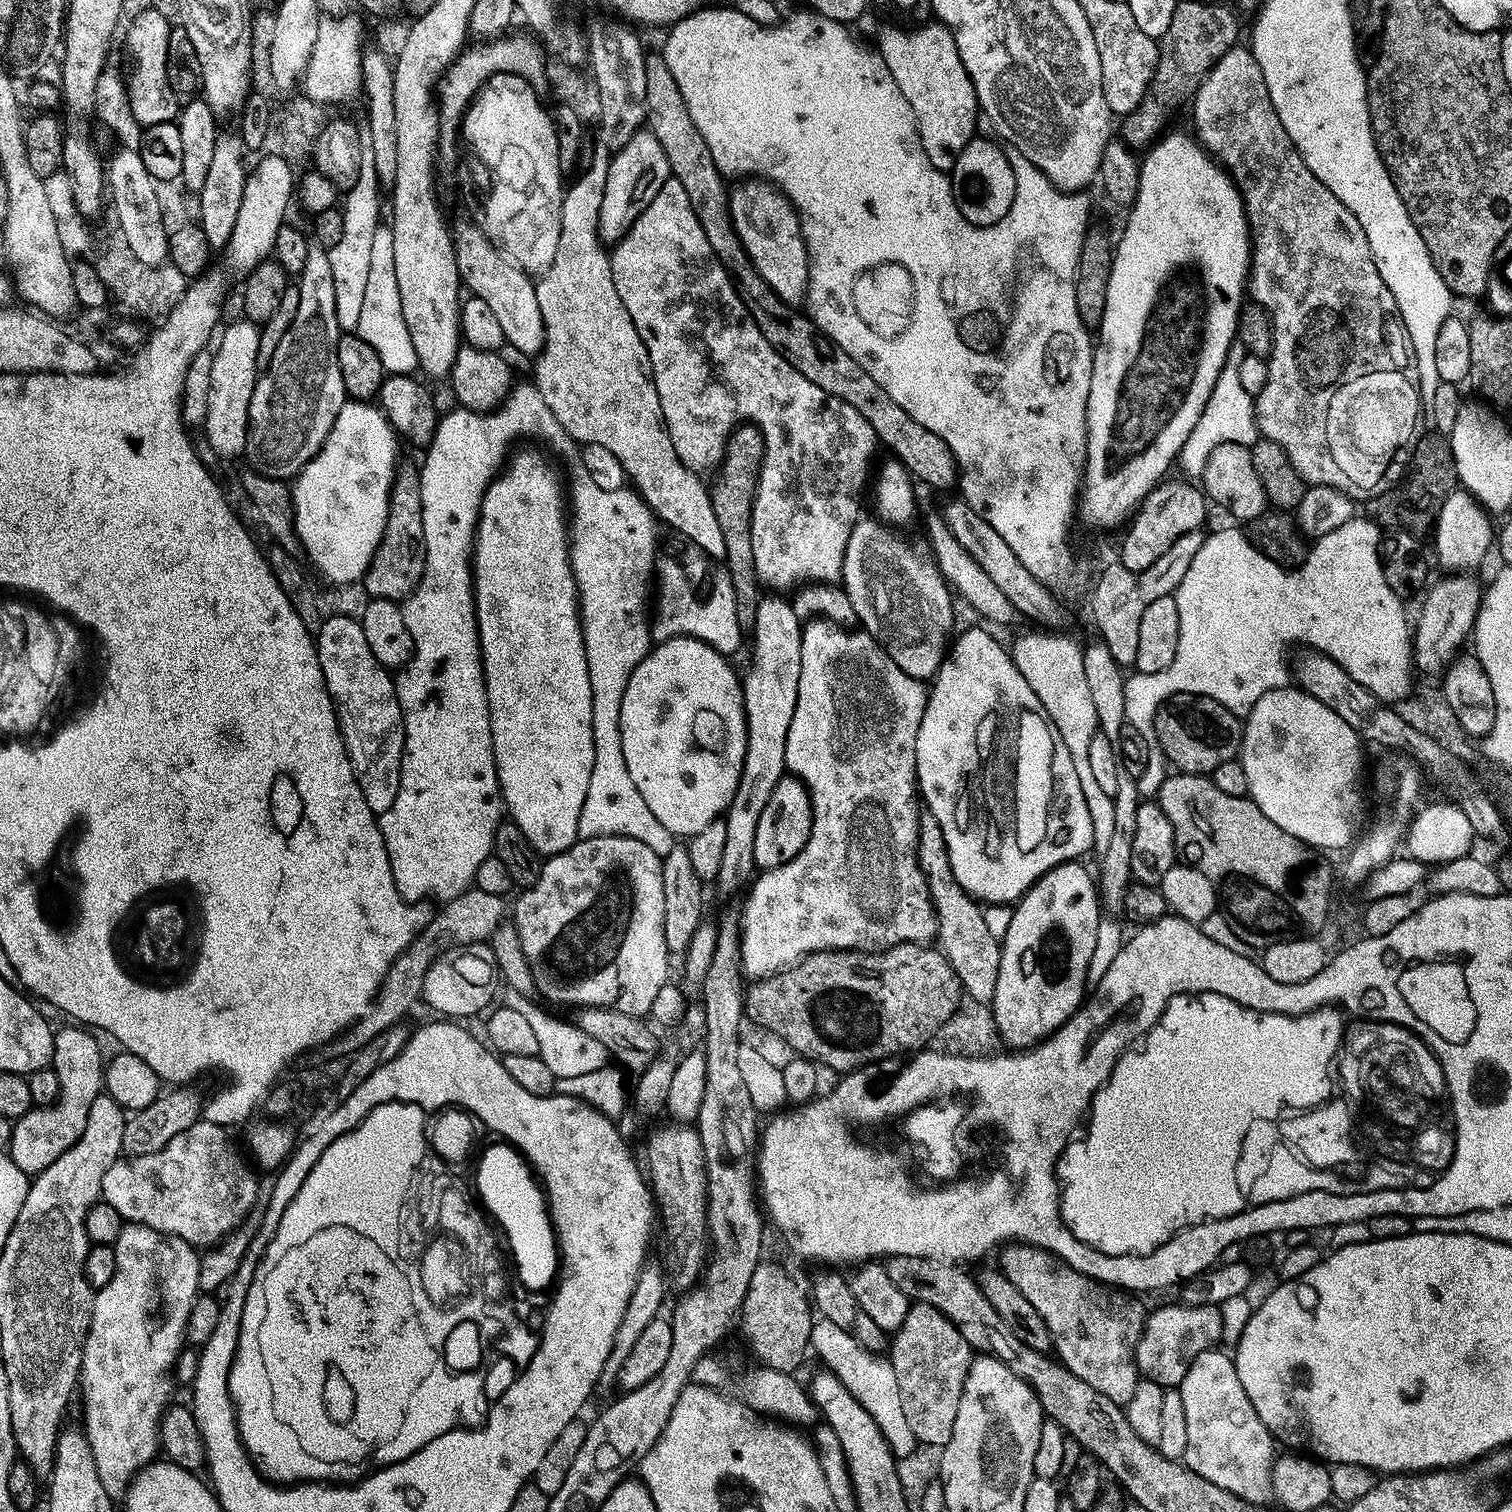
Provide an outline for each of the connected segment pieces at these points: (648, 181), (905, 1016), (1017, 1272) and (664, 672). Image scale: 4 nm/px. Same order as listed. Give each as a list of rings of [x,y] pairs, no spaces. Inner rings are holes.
[[[641,130],[626,142],[608,161],[606,191],[602,193],[602,206],[598,206],[598,234],[600,243],[614,246],[634,226],[634,222],[658,198],[658,190],[670,179],[670,162],[666,162],[666,153],[658,138],[647,130]]]
[[[895,944],[893,948],[885,948],[879,954],[857,954],[855,951],[847,952],[813,952],[811,956],[805,956],[798,964],[793,964],[791,968],[785,968],[782,972],[775,972],[772,976],[765,976],[763,980],[749,983],[743,993],[744,1016],[752,1019],[760,1028],[765,1028],[768,1032],[773,1032],[780,1040],[785,1040],[793,1049],[793,1053],[799,1054],[805,1060],[811,1060],[825,1069],[833,1068],[838,1074],[855,1072],[856,1069],[867,1069],[868,1064],[875,1060],[884,1060],[887,1056],[896,1056],[899,1052],[915,1053],[923,1049],[929,1043],[931,1035],[947,1019],[956,1012],[962,1003],[962,989],[960,980],[956,977],[950,961],[943,952],[935,947],[922,944]]]
[[[1012,1242],[1001,1252],[1004,1253],[998,1262],[999,1270],[1022,1292],[1031,1306],[1038,1310],[1039,1317],[1046,1322],[1059,1363],[1082,1378],[1082,1382],[1094,1386],[1098,1394],[1106,1394],[1106,1398],[1115,1404],[1128,1405],[1130,1398],[1134,1398],[1134,1386],[1138,1383],[1136,1337],[1144,1329],[1146,1308],[1140,1304],[1124,1305],[1122,1301],[1115,1300],[1107,1287],[1098,1287],[1097,1281],[1091,1276],[1078,1274],[1046,1248]],[[1128,1316],[1132,1316],[1130,1336]]]
[[[675,636],[673,640],[667,640],[661,644],[656,644],[649,651],[648,655],[634,666],[634,674],[626,682],[626,690],[622,694],[622,714],[620,715],[620,733],[622,734],[622,754],[626,757],[626,770],[630,770],[630,778],[634,778],[634,786],[638,786],[638,794],[642,794],[642,799],[646,801],[646,806],[650,806],[650,814],[666,826],[666,830],[672,832],[673,837],[691,838],[710,822],[721,819],[728,811],[728,804],[734,798],[738,790],[738,782],[742,774],[744,765],[744,755],[746,754],[746,718],[744,717],[744,690],[741,677],[736,676],[736,672],[731,668],[729,661],[721,652],[711,648],[706,642],[696,640],[692,636]]]

